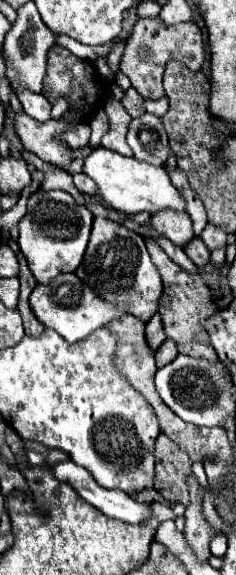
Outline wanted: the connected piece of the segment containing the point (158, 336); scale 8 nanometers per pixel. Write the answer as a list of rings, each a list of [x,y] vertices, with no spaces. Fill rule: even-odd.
[[[155,313],[155,315],[149,319],[149,323],[147,323],[147,327],[145,327],[145,335],[147,335],[147,339],[149,339],[149,345],[153,345],[153,349],[157,349],[157,347],[167,339],[167,335],[165,335],[165,331],[163,331],[163,323],[161,323],[159,313]]]

